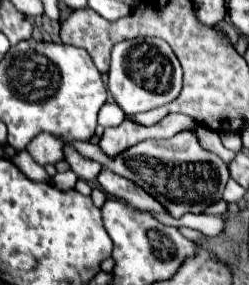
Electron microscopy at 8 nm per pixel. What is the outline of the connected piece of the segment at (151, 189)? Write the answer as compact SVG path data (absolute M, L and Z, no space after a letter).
M180 131L170 139L148 139L136 143L132 149L126 149L122 155L114 159L104 155L98 145L92 145L88 141L74 141L72 145L84 157L90 157L102 163L106 169L134 181L138 187L142 187L154 199L158 199L176 219L184 213L202 213L208 205L220 201L226 181L230 179L228 165L220 157L204 151L194 133L190 131Z

